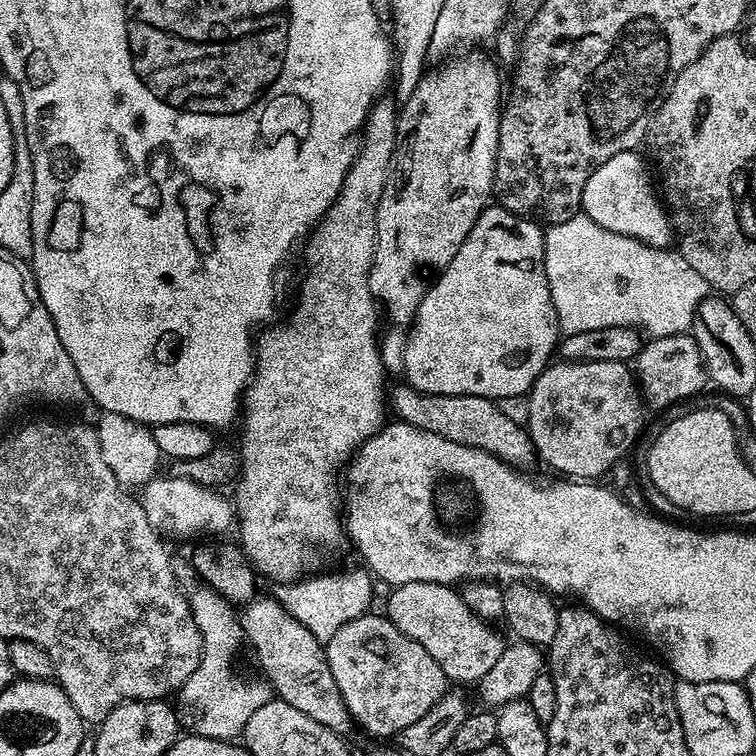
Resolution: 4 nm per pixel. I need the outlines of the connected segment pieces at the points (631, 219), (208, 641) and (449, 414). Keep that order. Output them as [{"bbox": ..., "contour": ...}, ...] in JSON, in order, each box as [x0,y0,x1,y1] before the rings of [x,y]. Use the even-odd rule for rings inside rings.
[{"bbox":[580,150,674,249],"contour":[[[636,150],[623,152],[602,162],[602,166],[598,166],[594,174],[590,174],[582,190],[580,206],[583,215],[590,217],[594,223],[606,230],[614,230],[614,234],[626,234],[652,248],[667,249],[674,240],[672,221],[658,195],[653,173],[650,168],[648,173],[640,154]]]},{"bbox":[172,555,270,741],"contour":[[[187,555],[172,556],[174,578],[184,591],[190,614],[194,614],[194,626],[202,638],[202,654],[194,674],[178,689],[178,697],[188,707],[192,715],[191,731],[198,736],[215,740],[235,741],[244,731],[244,727],[254,712],[270,699],[270,688],[267,683],[243,684],[232,673],[232,655],[239,650],[244,640],[244,631],[240,628],[237,609],[226,599],[219,596],[210,585],[205,584],[196,575],[191,559]]]},{"bbox":[386,382,534,470],"contour":[[[407,382],[391,385],[386,396],[387,407],[401,423],[415,428],[429,430],[430,434],[439,434],[442,438],[450,438],[450,442],[462,442],[462,446],[470,446],[478,450],[486,450],[496,456],[503,464],[521,470],[534,460],[532,437],[527,427],[516,420],[511,420],[509,413],[500,408],[495,400],[488,400],[478,395],[434,395],[425,394]]]}]

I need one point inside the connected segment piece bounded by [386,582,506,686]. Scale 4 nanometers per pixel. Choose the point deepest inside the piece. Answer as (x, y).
(466, 647)

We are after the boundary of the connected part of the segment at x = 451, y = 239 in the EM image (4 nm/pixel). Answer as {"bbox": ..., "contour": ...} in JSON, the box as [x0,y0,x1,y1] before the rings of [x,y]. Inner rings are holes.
{"bbox":[368,50,502,326],"contour":[[[468,50],[455,58],[449,59],[447,62],[441,63],[437,67],[441,67],[437,72],[429,71],[421,77],[418,84],[414,87],[414,92],[410,95],[410,100],[404,102],[399,109],[398,128],[402,135],[399,137],[396,145],[394,163],[389,167],[386,186],[382,190],[380,201],[378,202],[378,210],[376,211],[376,241],[374,242],[374,254],[372,255],[372,269],[368,272],[370,290],[376,295],[377,301],[382,305],[383,315],[385,312],[396,324],[408,326],[416,319],[416,311],[420,305],[420,299],[422,299],[426,291],[426,280],[420,277],[420,272],[426,271],[427,268],[443,270],[452,261],[454,254],[458,252],[462,242],[470,234],[470,230],[474,226],[474,222],[480,217],[481,212],[489,207],[496,178],[496,147],[498,146],[500,114],[502,111],[500,72],[496,69],[497,61],[491,55],[489,56],[483,56],[480,50]]]}

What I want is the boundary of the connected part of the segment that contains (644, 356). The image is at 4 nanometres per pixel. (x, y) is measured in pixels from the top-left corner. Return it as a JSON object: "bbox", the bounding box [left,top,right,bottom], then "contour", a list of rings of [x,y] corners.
{"bbox":[634,334,709,409],"contour":[[[690,334],[657,336],[649,339],[636,355],[634,375],[638,381],[643,403],[649,409],[671,409],[679,400],[691,400],[703,393],[706,388],[704,384],[709,383],[700,347]]]}

